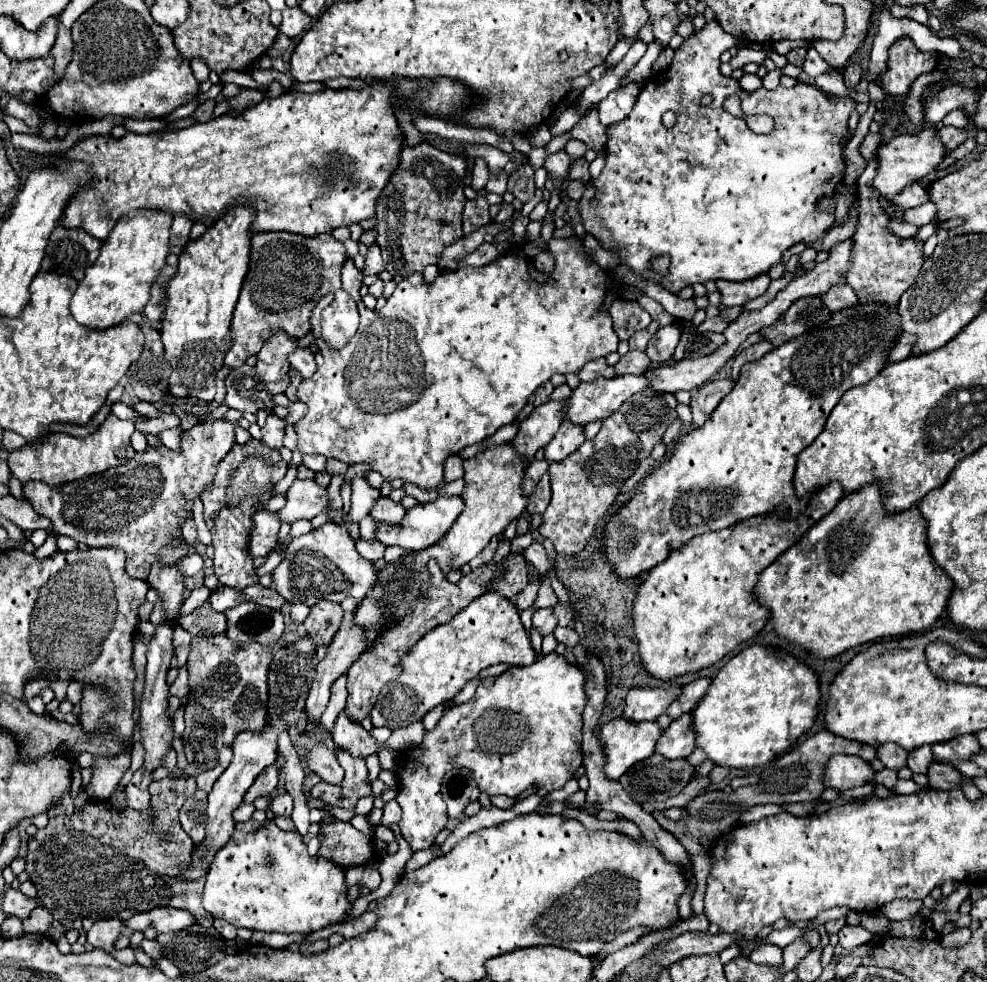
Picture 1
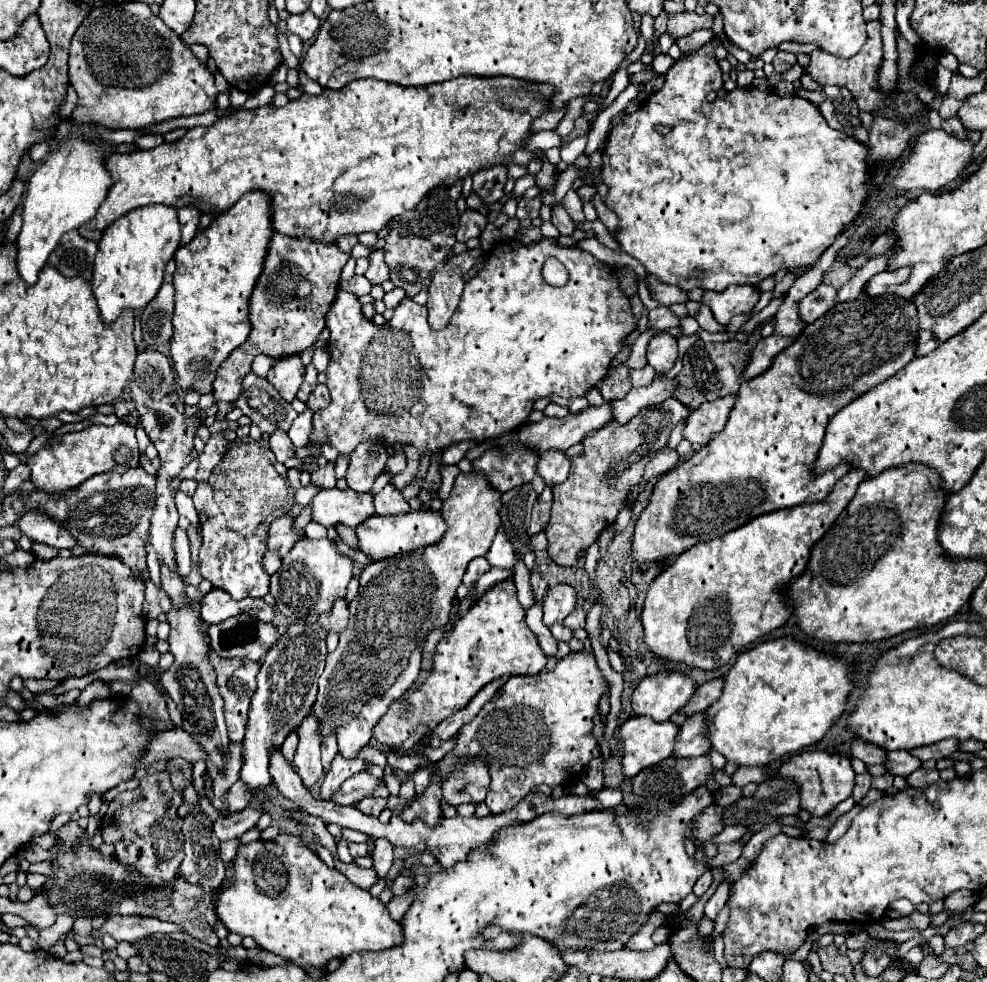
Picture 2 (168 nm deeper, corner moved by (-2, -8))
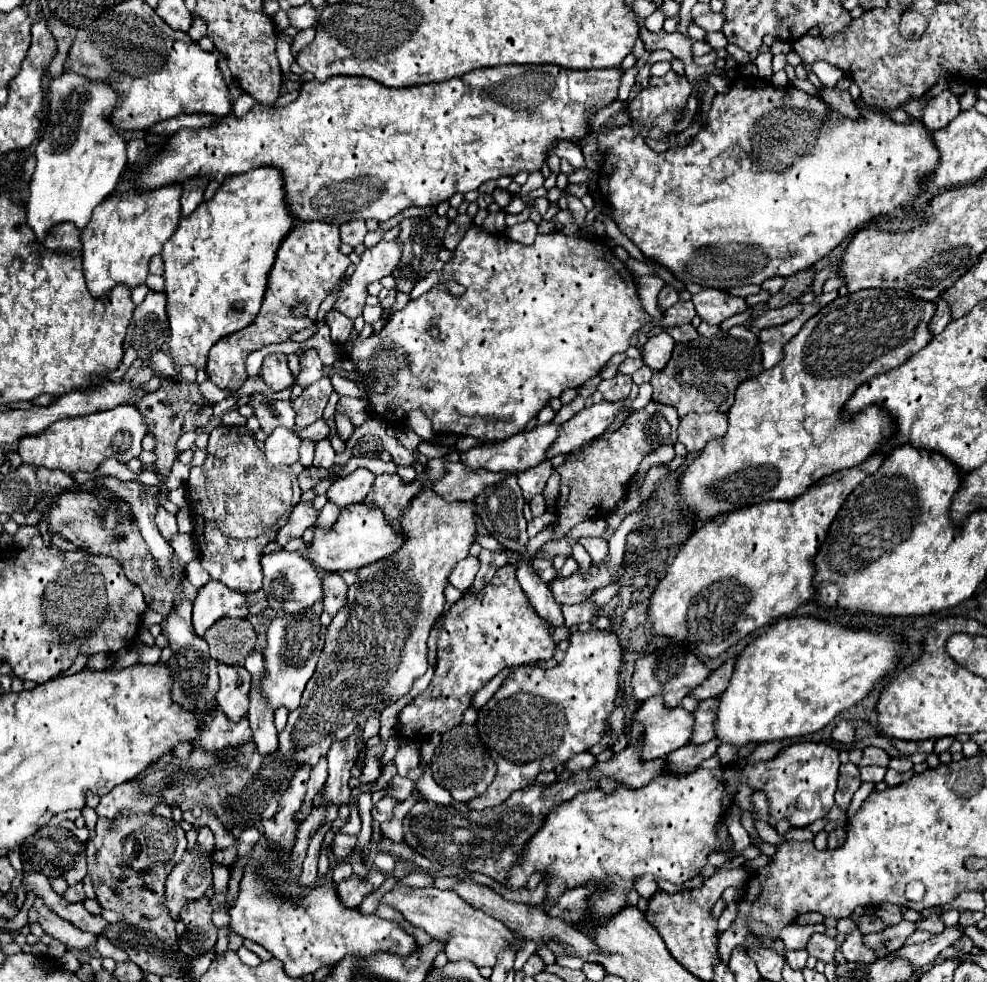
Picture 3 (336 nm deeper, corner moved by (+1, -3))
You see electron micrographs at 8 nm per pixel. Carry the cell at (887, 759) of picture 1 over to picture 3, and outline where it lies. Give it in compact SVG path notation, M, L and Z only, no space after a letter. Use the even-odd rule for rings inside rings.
M841 721L835 729L833 729L833 733L831 733L831 737L835 739L835 741L839 741L839 743L853 743L853 725L849 723L849 721Z

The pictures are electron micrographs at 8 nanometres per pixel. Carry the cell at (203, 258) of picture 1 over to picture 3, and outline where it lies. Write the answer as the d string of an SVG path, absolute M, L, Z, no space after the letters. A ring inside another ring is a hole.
M259 167L259 169L251 169L247 173L239 173L239 175L231 175L225 179L225 183L215 191L215 195L209 199L209 201L203 201L189 217L183 217L179 221L179 227L177 231L171 235L171 239L165 243L163 251L161 251L161 259L165 263L165 295L167 295L167 315L169 315L169 325L171 325L171 341L169 341L169 351L171 351L171 357L175 359L177 365L193 365L195 369L205 369L207 365L207 353L209 349L225 335L231 335L233 331L239 331L243 327L247 327L249 323L253 323L255 315L259 313L261 309L261 303L263 303L263 295L265 295L265 289L267 289L267 277L269 277L269 271L275 263L275 255L277 255L277 249L281 245L281 241L289 235L289 231L293 229L295 225L295 219L293 215L289 213L287 209L287 203L285 203L285 181L283 181L283 175L279 169L275 167ZM235 301L245 301L245 311L233 311L231 305Z

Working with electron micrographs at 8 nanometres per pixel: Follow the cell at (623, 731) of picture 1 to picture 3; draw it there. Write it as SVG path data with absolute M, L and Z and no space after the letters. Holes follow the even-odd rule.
M661 695L647 699L633 721L643 725L643 759L647 761L667 757L671 751L687 745L695 725L693 713L683 707L667 707Z

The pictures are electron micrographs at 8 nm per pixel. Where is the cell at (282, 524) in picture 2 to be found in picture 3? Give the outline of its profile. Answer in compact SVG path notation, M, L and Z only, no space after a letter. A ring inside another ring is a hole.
M303 501L297 503L297 505L293 507L293 511L291 511L291 517L289 517L287 525L279 529L279 533L277 533L277 543L283 547L283 545L289 543L291 539L301 537L301 535L305 533L305 529L309 529L309 527L315 525L317 515L319 515L319 511L317 511L311 503L303 503Z

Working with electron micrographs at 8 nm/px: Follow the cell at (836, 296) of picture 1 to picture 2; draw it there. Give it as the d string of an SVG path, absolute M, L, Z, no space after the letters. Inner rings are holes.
M820 284L814 292L804 296L804 300L798 304L798 312L802 314L802 320L806 324L818 320L828 310L832 310L838 304L838 292L834 286Z

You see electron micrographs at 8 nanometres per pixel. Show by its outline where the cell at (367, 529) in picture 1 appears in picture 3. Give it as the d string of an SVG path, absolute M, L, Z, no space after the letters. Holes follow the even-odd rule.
M355 469L353 473L339 477L327 491L327 499L337 503L339 507L347 507L353 503L361 503L371 489L375 475L369 469Z

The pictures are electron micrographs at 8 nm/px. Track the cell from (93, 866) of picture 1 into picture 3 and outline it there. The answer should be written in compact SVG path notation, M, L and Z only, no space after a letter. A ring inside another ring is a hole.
M201 897L199 903L189 903L179 919L185 923L185 933L181 935L181 951L189 957L205 955L217 941L217 929L211 923L213 907L207 897Z

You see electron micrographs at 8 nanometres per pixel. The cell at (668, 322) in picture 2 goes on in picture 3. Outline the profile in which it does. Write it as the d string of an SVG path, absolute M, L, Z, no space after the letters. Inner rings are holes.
M665 285L659 293L659 309L669 309L673 303L679 301L679 289L675 289L673 285Z

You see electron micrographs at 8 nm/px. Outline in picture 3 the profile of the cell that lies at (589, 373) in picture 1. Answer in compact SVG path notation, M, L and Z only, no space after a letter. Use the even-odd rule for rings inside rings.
M617 373L613 379L609 379L609 381L601 381L601 383L597 385L597 391L603 393L605 401L609 401L609 403L617 403L617 401L621 401L621 399L625 399L625 397L629 395L631 385L633 385L633 381L631 381L629 375L621 375L621 373Z

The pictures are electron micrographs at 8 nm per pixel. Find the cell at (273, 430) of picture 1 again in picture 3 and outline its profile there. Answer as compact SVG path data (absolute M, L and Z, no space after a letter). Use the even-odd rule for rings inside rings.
M277 427L265 441L265 457L271 465L293 465L299 461L301 439L287 427Z

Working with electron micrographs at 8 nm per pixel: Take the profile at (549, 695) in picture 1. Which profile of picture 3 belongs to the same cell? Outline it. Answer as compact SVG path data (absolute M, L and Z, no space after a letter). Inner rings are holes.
M591 627L587 631L577 631L571 635L571 645L565 653L565 659L557 667L541 669L537 665L521 665L511 671L505 685L479 711L477 729L485 747L497 763L497 775L483 795L469 801L471 810L481 811L503 803L513 791L533 785L539 773L553 771L559 763L569 761L577 753L589 751L597 743L605 746L615 743L617 737L607 727L619 693L619 669L623 661L621 655L621 645L613 629L601 631Z

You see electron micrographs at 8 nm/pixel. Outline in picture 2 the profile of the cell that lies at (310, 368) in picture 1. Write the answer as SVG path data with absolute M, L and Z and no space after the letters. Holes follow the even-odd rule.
M316 384L316 388L312 390L310 398L308 398L308 408L310 410L318 410L318 408L324 408L326 404L330 402L330 396L328 396L328 388L324 384Z

